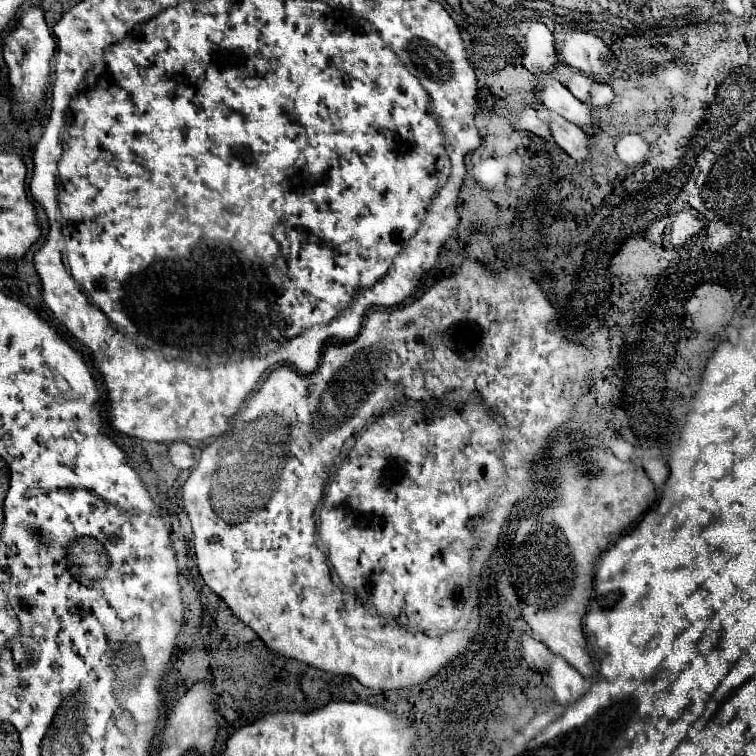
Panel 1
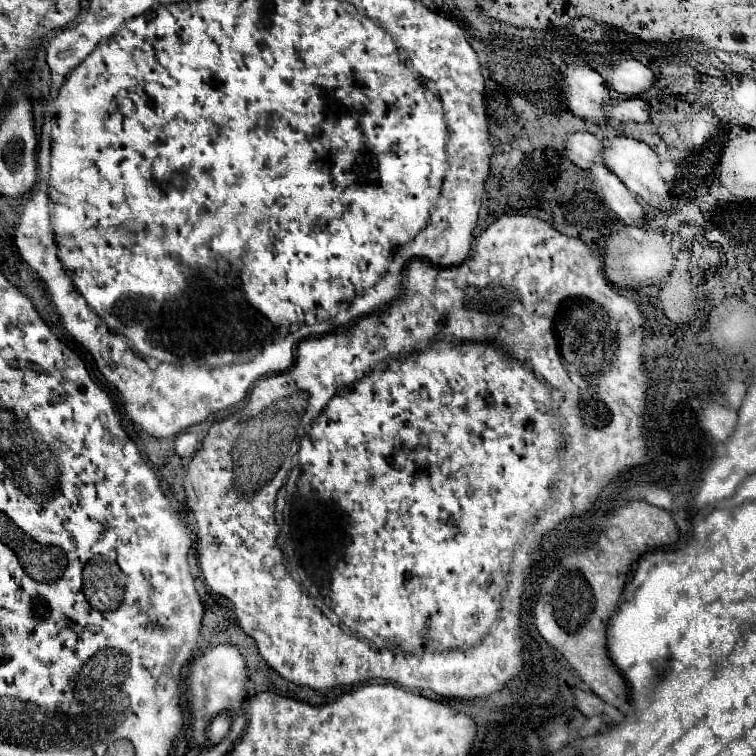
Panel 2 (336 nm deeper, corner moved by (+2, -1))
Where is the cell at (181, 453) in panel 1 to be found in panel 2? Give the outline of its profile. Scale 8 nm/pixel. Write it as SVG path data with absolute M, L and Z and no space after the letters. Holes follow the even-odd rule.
M180 433L174 441L174 447L178 457L192 457L198 449L198 439L194 433Z

